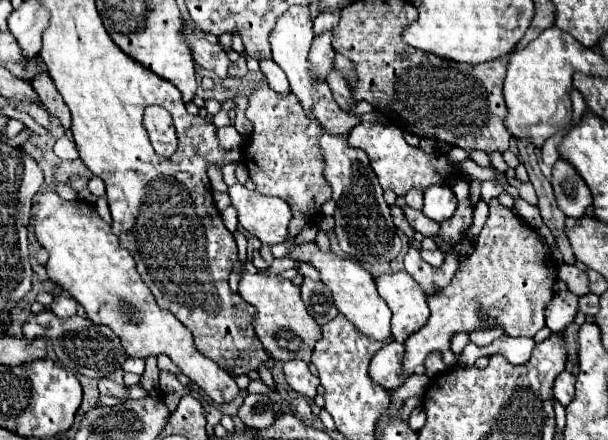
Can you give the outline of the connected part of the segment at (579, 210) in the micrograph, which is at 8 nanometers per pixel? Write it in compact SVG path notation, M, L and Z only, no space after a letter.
M561 159L553 165L553 179L551 185L557 195L557 205L567 217L581 217L587 207L591 205L591 191L587 183L579 177L575 167Z

